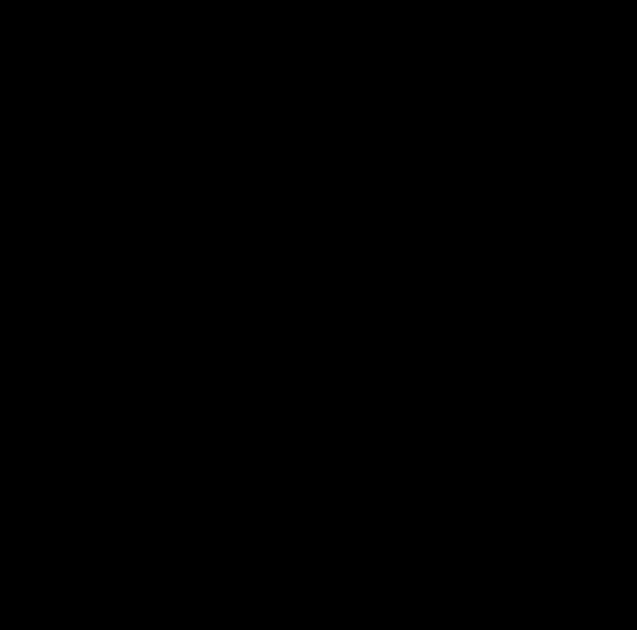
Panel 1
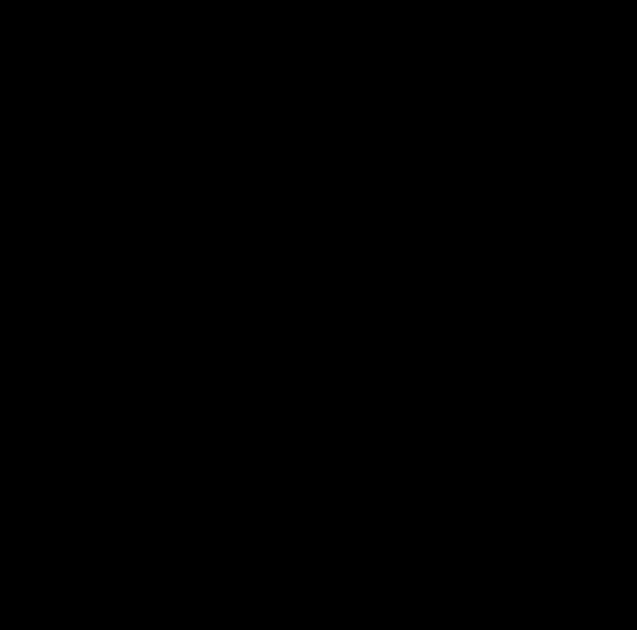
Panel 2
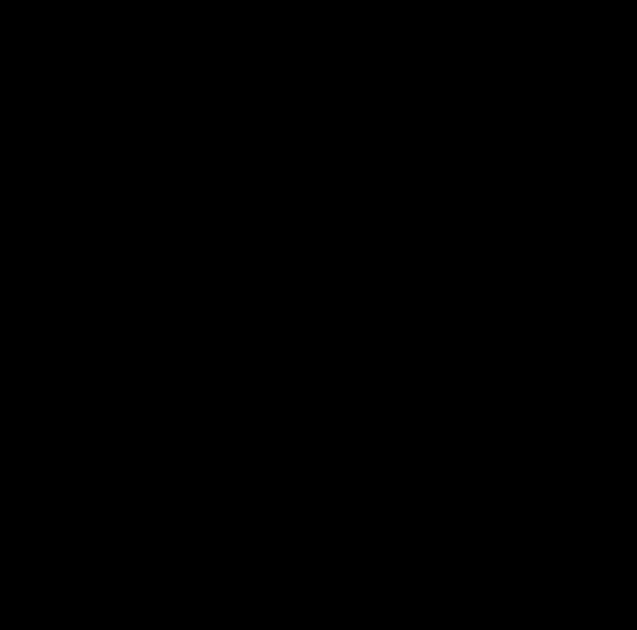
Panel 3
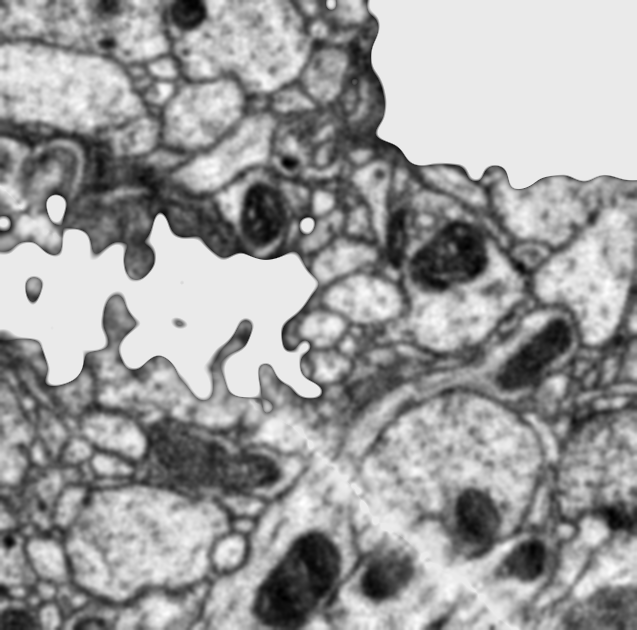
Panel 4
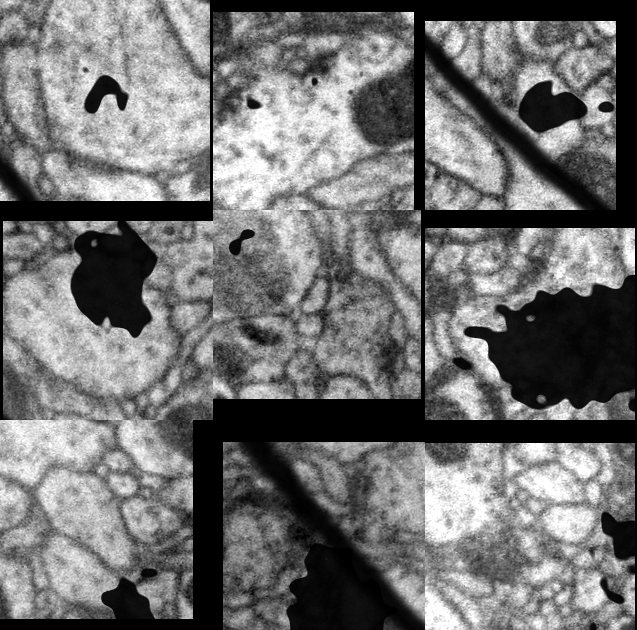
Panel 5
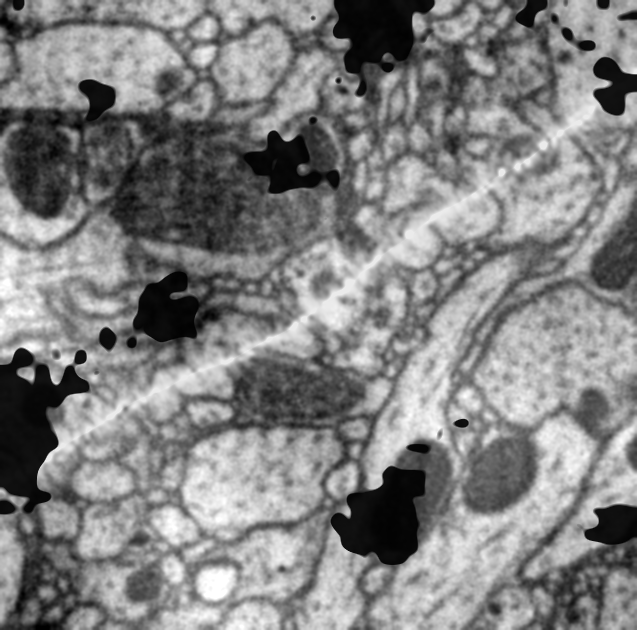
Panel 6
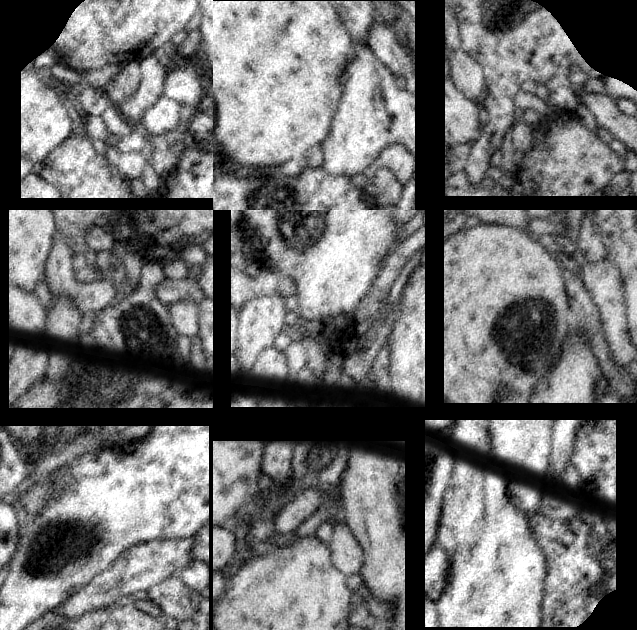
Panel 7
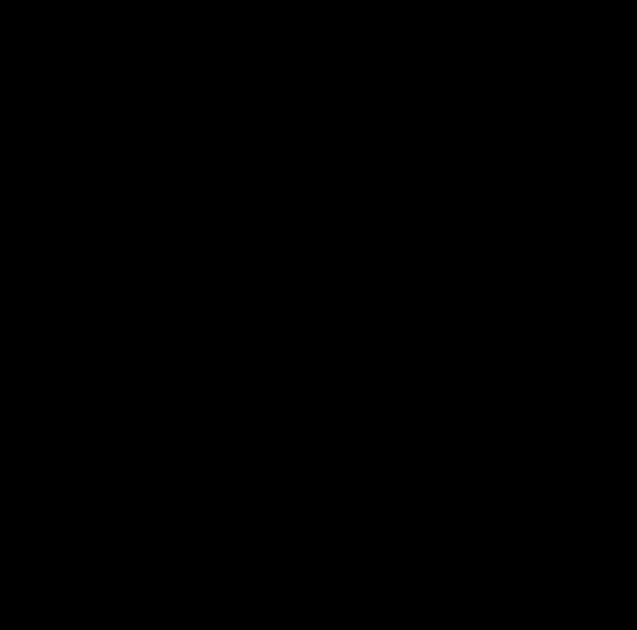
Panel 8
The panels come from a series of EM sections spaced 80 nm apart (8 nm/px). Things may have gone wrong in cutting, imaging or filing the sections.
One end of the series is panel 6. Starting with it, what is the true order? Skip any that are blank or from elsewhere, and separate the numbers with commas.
6, 4, 7, 5

